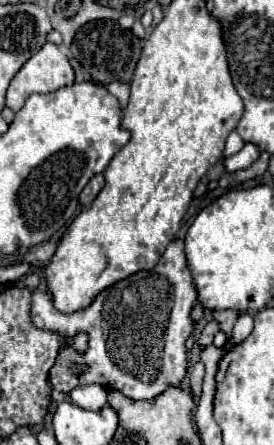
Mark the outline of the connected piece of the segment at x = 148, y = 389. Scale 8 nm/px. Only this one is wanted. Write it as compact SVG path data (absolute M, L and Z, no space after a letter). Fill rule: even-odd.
M171 241L161 255L159 263L149 269L149 271L139 271L105 291L101 291L95 301L75 313L61 313L53 307L53 297L47 291L39 289L39 275L29 273L23 281L27 289L33 295L33 305L31 305L31 319L39 329L47 331L57 331L65 335L75 335L77 331L87 331L89 333L89 349L85 355L59 355L63 363L55 363L53 369L49 371L49 381L51 387L69 393L77 385L89 385L89 383L101 383L105 389L119 389L121 393L129 395L131 399L153 399L159 393L163 393L171 385L179 385L181 379L187 373L187 353L185 353L185 341L191 337L195 329L195 321L191 317L193 307L197 305L197 291L193 285L193 277L187 269L185 253L183 253L183 241ZM71 365L83 365L85 371L75 375L71 371Z

